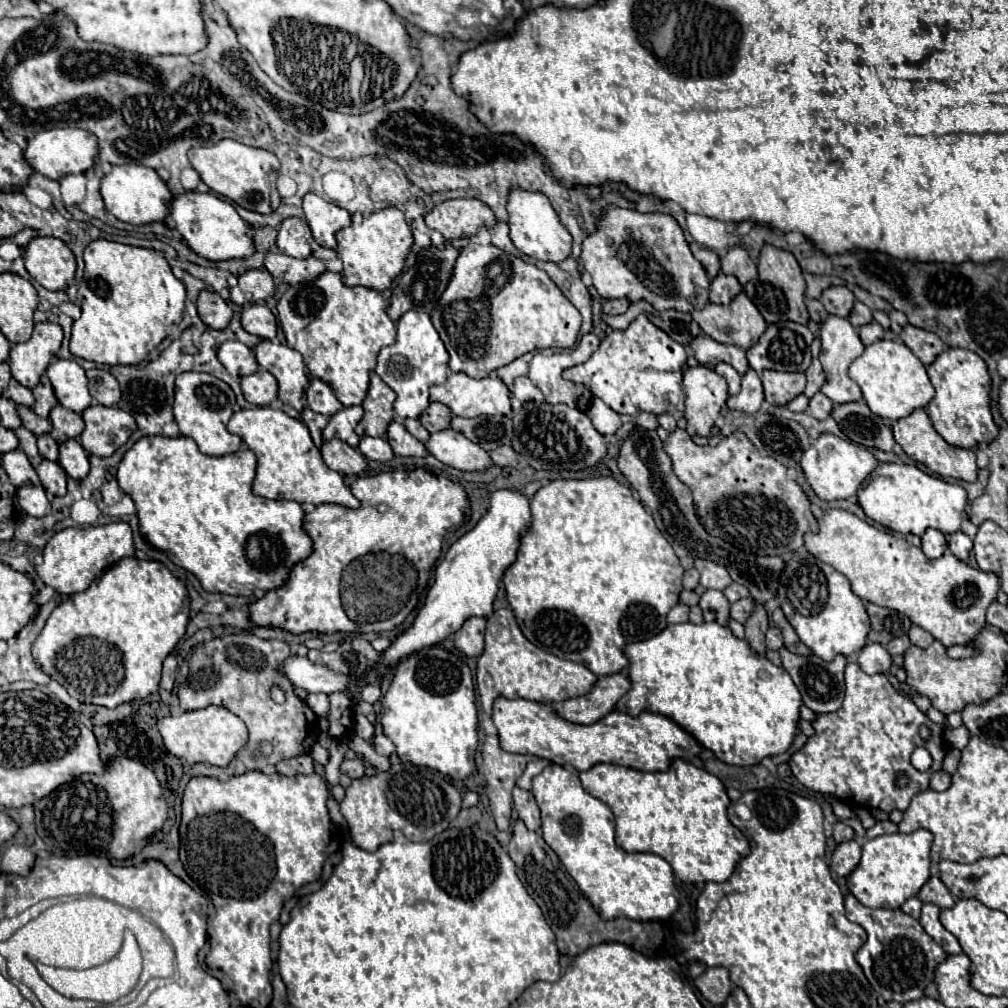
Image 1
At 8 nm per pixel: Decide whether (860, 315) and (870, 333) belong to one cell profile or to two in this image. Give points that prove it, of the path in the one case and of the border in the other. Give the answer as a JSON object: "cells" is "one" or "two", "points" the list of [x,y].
{"cells":"two","points":[[858,330],[860,327],[862,327],[862,325],[870,324],[873,320]]}

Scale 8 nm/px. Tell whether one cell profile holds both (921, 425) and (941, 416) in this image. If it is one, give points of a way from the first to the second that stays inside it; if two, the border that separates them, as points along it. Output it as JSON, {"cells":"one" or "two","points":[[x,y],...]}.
{"cells":"two","points":[[925,408],[925,412],[927,412],[928,417],[930,417],[934,424],[934,429],[944,438],[944,441],[956,447],[972,448]]}

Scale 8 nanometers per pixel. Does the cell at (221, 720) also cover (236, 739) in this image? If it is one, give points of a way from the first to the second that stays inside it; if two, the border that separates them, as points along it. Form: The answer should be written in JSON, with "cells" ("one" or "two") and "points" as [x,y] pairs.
{"cells":"one","points":[[228,731]]}

